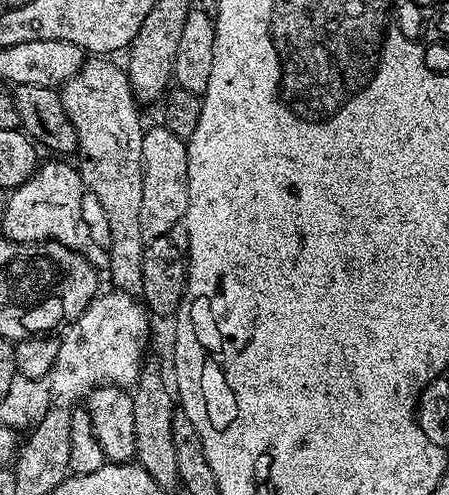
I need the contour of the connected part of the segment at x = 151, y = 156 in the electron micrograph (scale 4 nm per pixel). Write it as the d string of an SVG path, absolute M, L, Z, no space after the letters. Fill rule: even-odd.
M166 126L149 127L142 138L142 158L144 159L144 177L142 178L142 234L145 241L159 236L168 236L171 228L183 221L188 209L188 145L178 134L171 132Z

